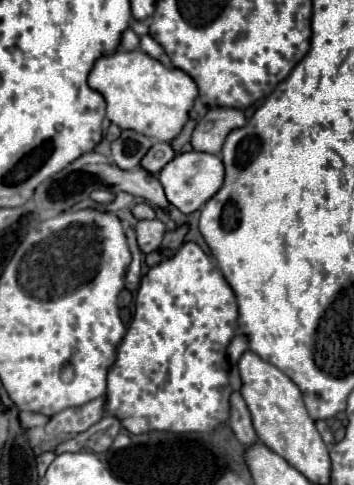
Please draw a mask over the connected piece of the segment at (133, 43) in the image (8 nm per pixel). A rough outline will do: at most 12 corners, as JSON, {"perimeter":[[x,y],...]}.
{"perimeter":[[131,28],[123,32],[119,48],[137,50],[139,36]]}

